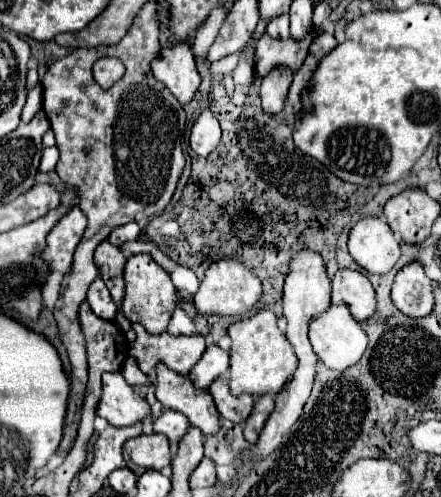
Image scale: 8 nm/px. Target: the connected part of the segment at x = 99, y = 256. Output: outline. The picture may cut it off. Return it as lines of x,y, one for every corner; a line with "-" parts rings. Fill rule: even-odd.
101,242
97,246
95,252
95,264
99,268
99,274
103,278
103,282
107,284
117,308
119,308
119,316
117,316
117,324
121,328
129,328
129,320
125,316
121,316
121,300
123,300
123,292
125,292
125,280
123,280
123,268
125,268
127,258
121,254
121,250
109,242

